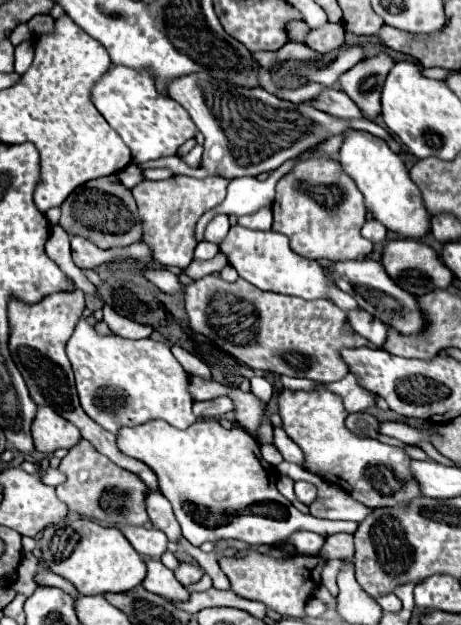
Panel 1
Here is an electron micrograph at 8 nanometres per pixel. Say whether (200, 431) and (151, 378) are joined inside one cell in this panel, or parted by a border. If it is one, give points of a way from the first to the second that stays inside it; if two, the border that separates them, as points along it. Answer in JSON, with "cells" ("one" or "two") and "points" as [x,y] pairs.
{"cells":"two","points":[[123,428],[135,427],[136,425],[146,424],[148,421],[161,419],[172,425],[173,428],[186,430],[197,419]]}

